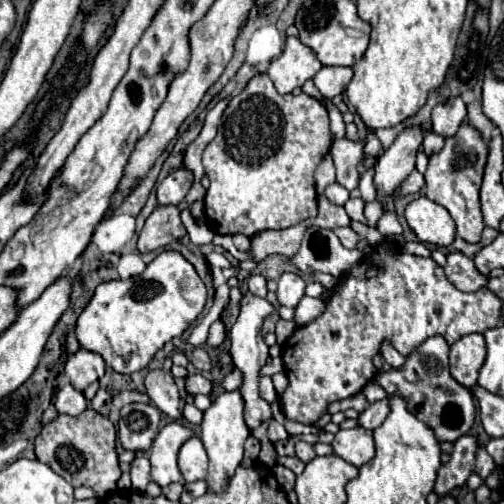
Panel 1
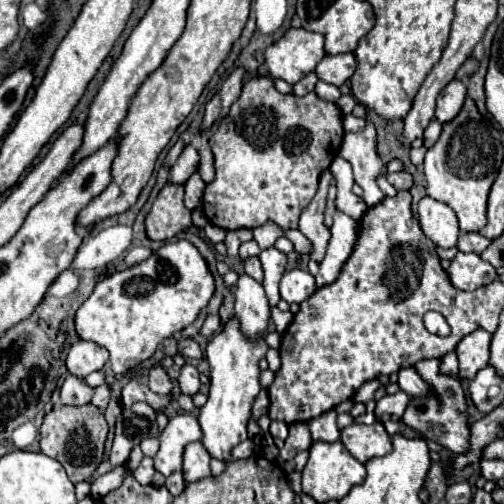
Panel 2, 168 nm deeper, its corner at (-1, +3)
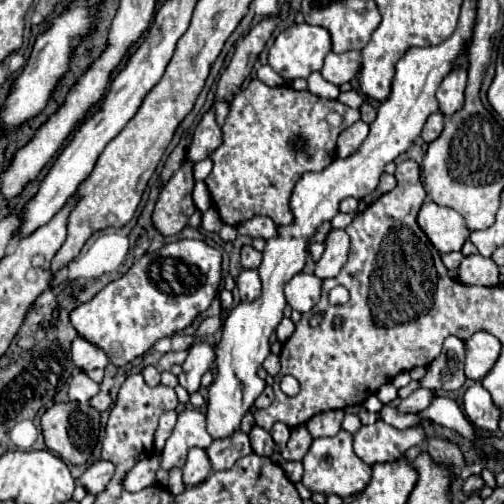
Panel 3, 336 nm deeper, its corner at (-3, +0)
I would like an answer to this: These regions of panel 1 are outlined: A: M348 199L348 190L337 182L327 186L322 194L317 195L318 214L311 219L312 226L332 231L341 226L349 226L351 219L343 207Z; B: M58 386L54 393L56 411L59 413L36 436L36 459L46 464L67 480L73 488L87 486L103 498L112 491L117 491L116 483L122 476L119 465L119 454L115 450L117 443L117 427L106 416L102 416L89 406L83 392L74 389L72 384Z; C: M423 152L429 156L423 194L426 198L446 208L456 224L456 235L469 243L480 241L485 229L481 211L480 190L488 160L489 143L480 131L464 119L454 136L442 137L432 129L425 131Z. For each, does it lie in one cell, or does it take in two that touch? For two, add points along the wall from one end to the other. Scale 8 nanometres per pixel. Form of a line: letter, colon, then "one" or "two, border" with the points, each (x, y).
A: two, border (324, 193), (324, 196), (330, 202), (342, 206)
B: two, border (88, 404), (76, 415), (59, 414)
C: two, border (445, 137), (441, 150), (429, 156)

